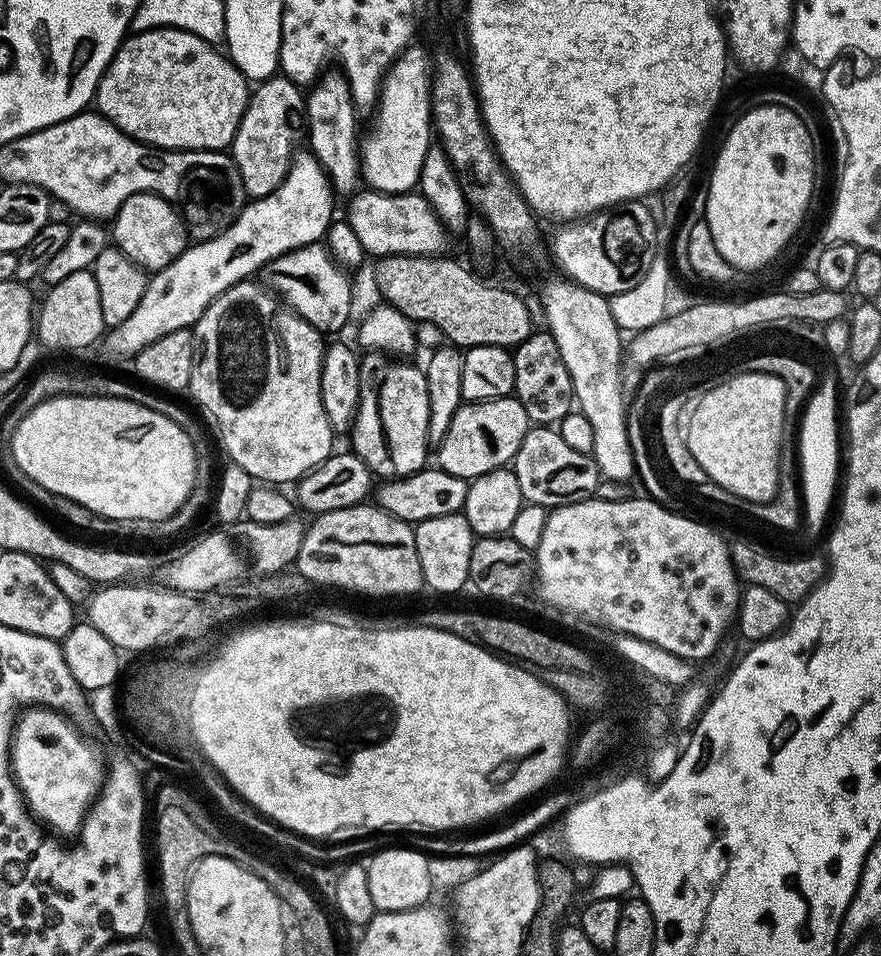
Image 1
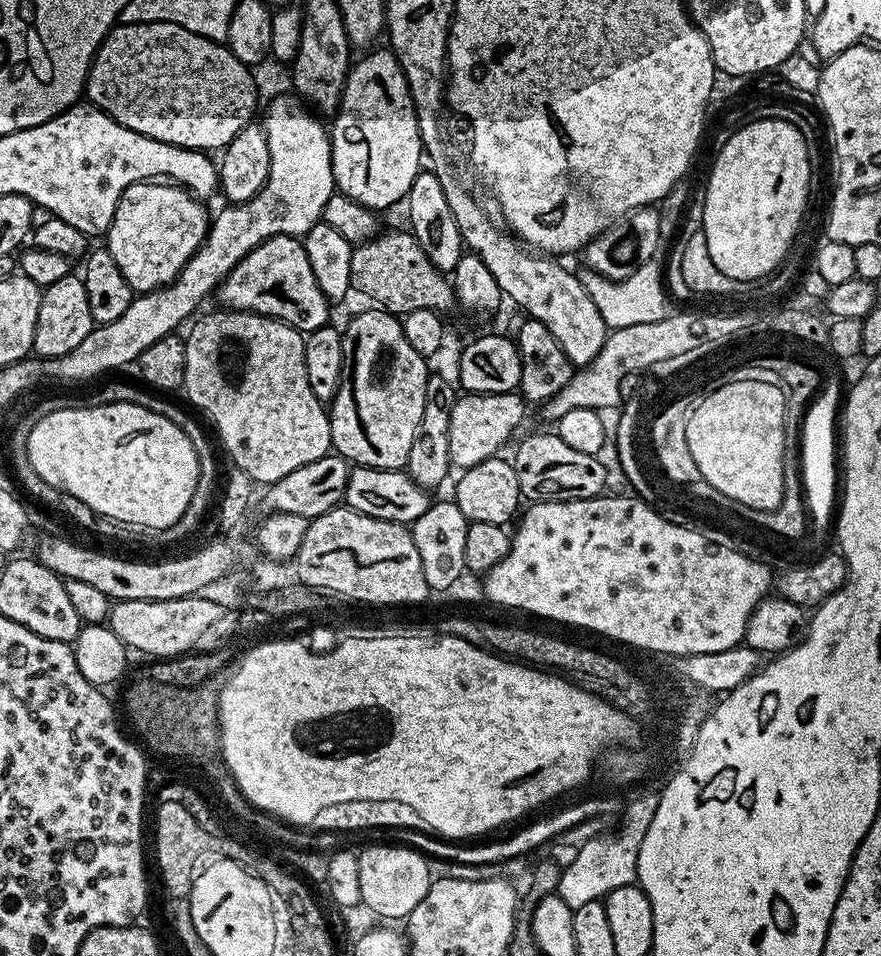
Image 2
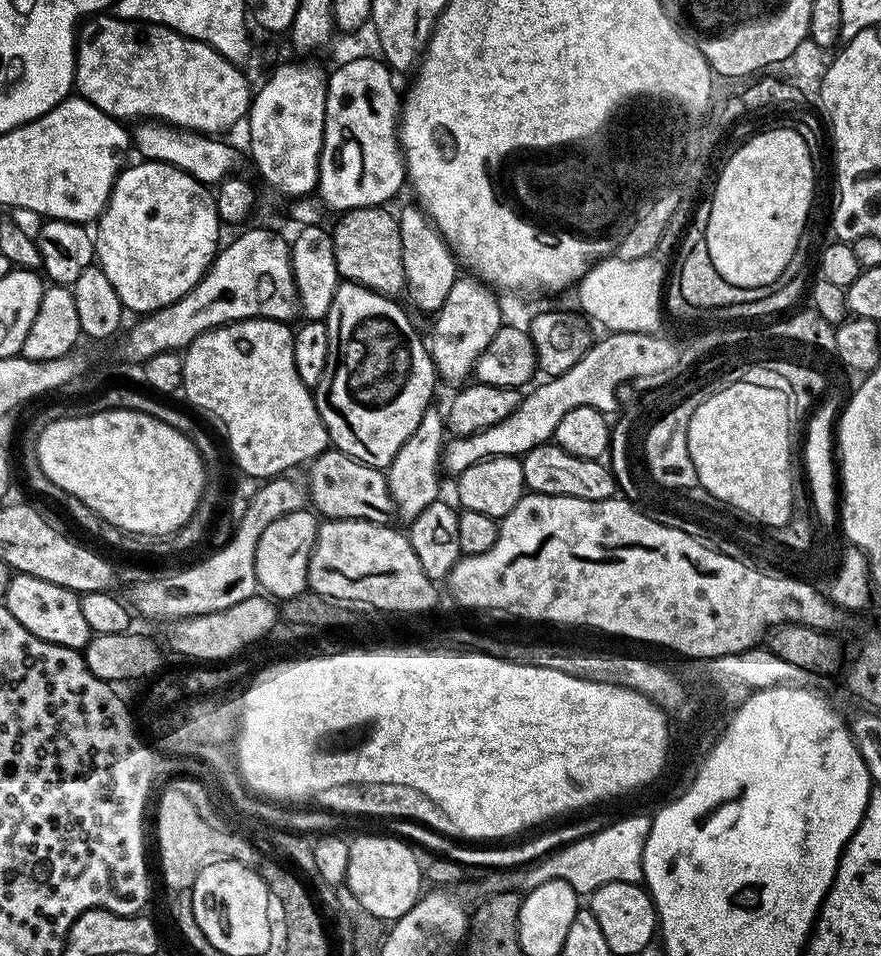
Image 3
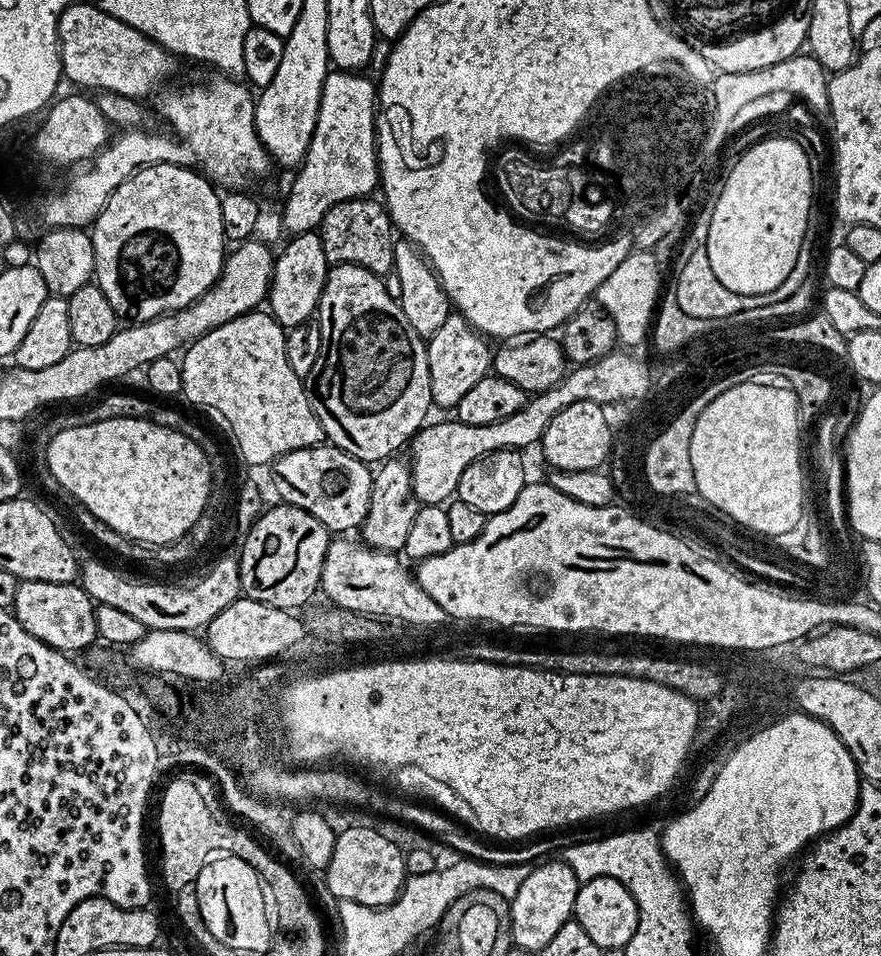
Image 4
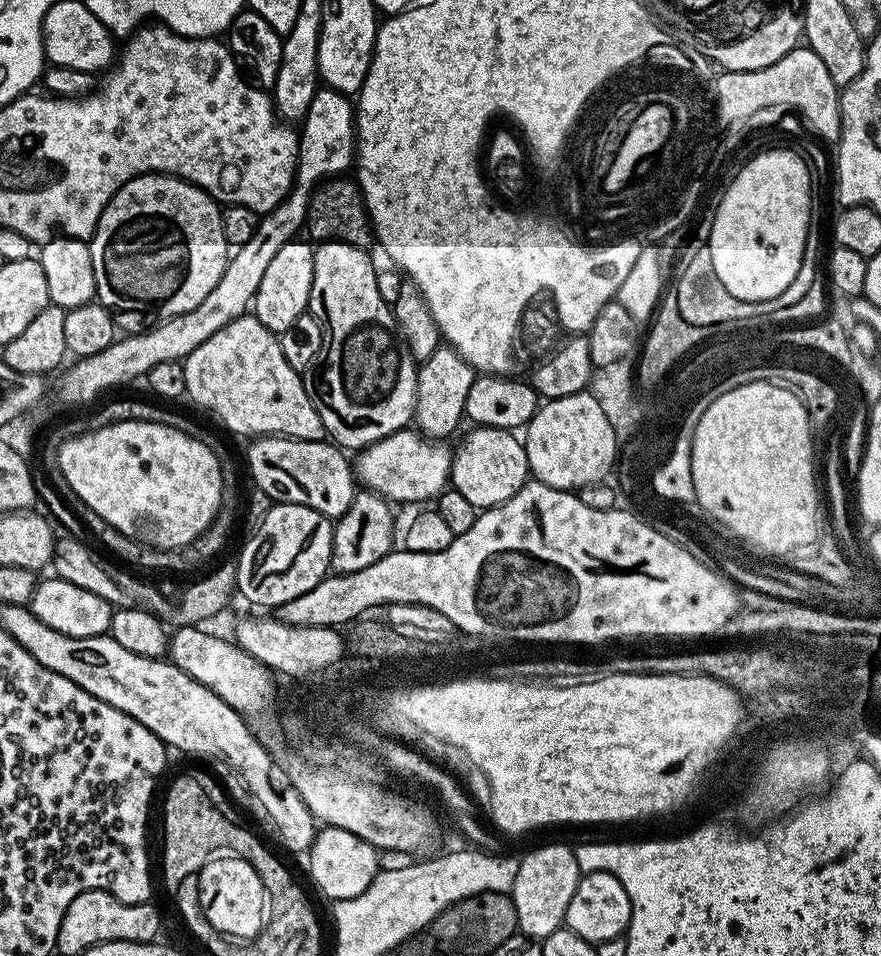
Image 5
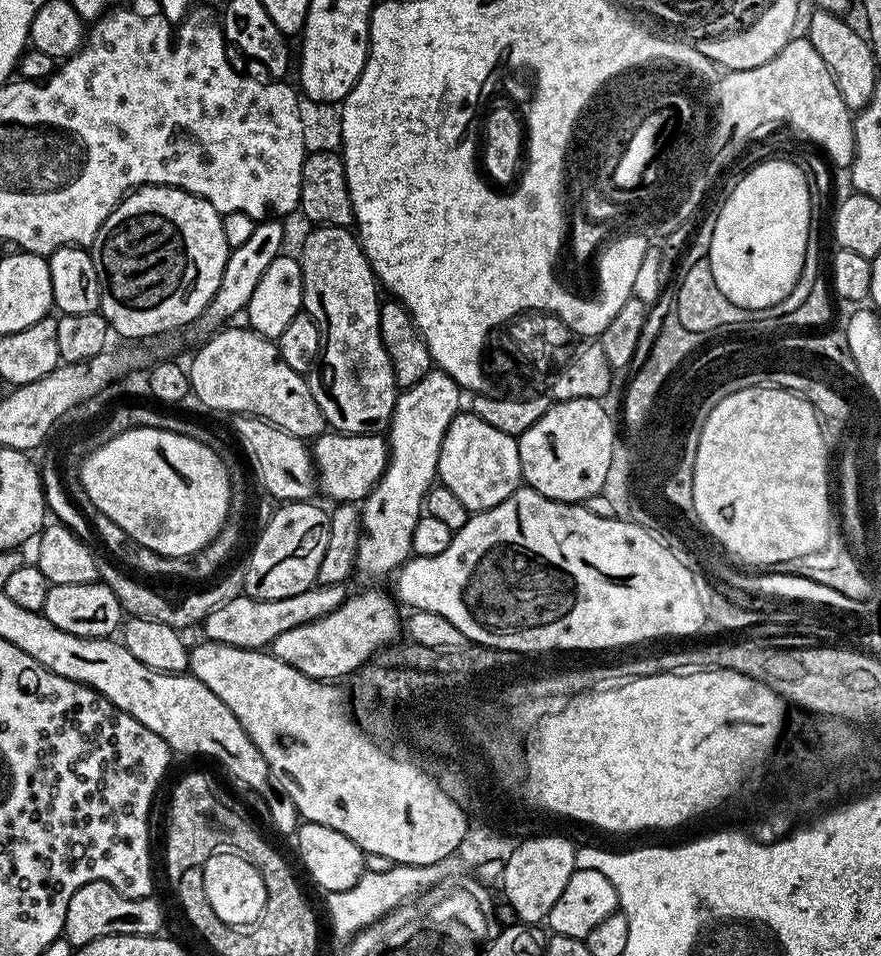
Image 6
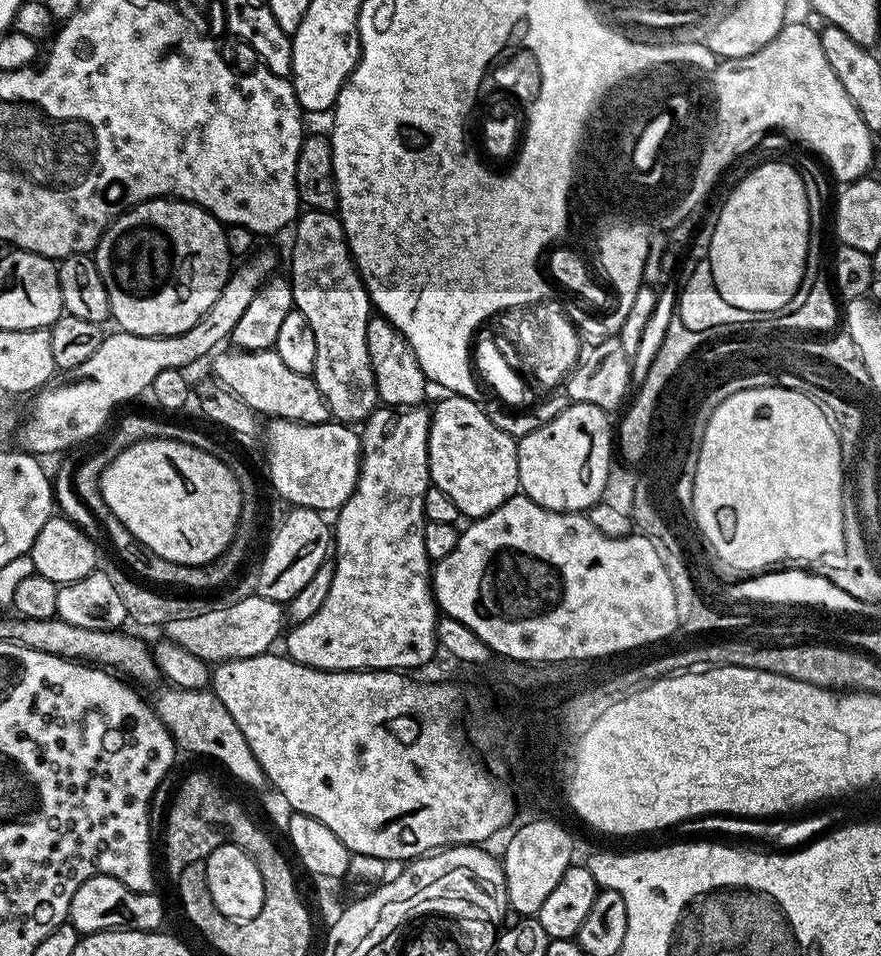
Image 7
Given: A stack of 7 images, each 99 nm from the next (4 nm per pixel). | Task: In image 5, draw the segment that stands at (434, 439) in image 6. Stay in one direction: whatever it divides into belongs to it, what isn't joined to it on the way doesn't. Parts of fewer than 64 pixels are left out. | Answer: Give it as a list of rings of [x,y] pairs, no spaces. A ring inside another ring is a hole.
[[[441,346],[430,354],[418,368],[418,394],[416,395],[416,415],[414,424],[423,435],[429,438],[448,438],[465,419],[466,393],[475,382],[476,369],[465,362],[450,346]]]

